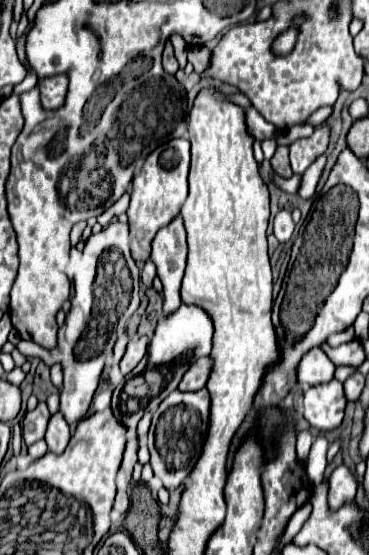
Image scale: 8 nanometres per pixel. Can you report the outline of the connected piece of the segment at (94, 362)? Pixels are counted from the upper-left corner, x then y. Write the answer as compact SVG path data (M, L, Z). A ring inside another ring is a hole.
M111 222L108 228L88 238L72 286L74 296L70 298L66 324L58 330L56 348L48 350L44 346L24 340L16 346L24 356L38 356L46 366L62 366L64 388L60 392L60 412L64 414L68 424L80 422L86 416L92 396L98 388L104 364L116 344L116 338L126 328L128 318L136 312L140 304L140 270L132 260L127 223Z

